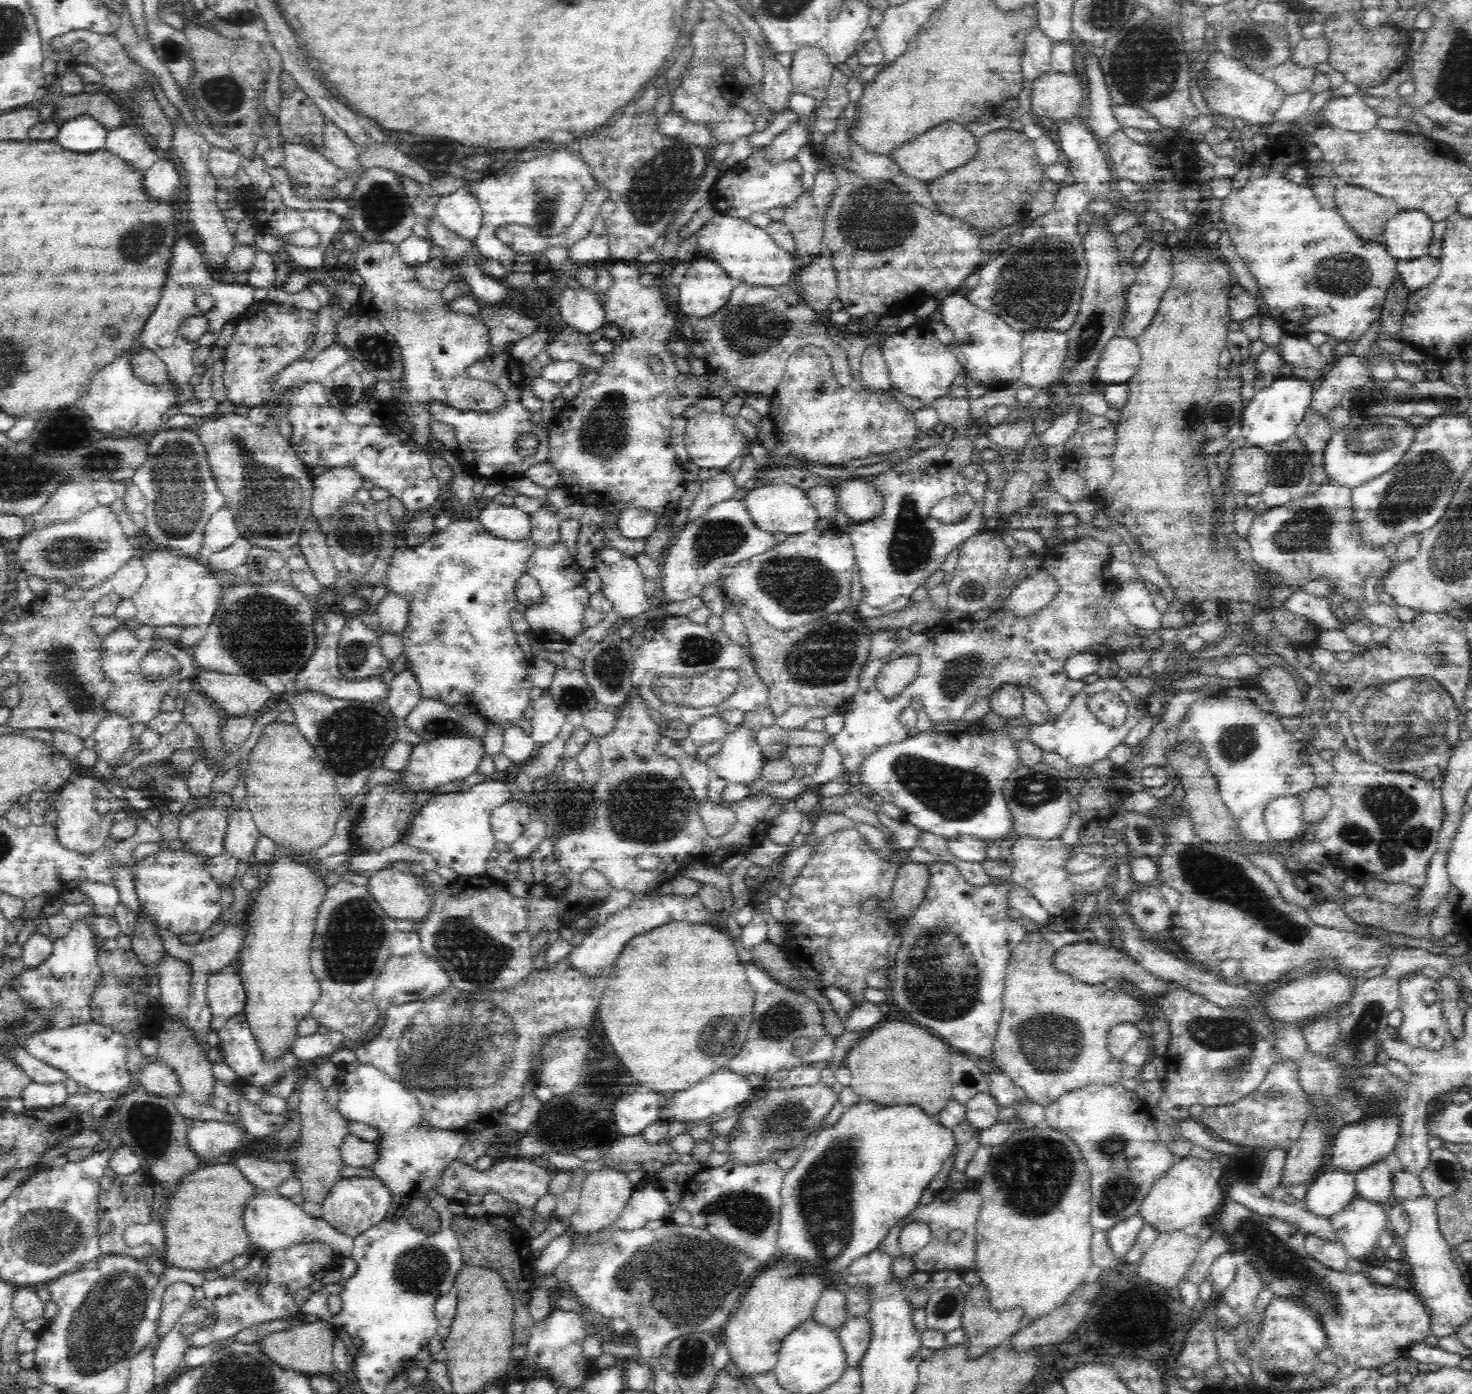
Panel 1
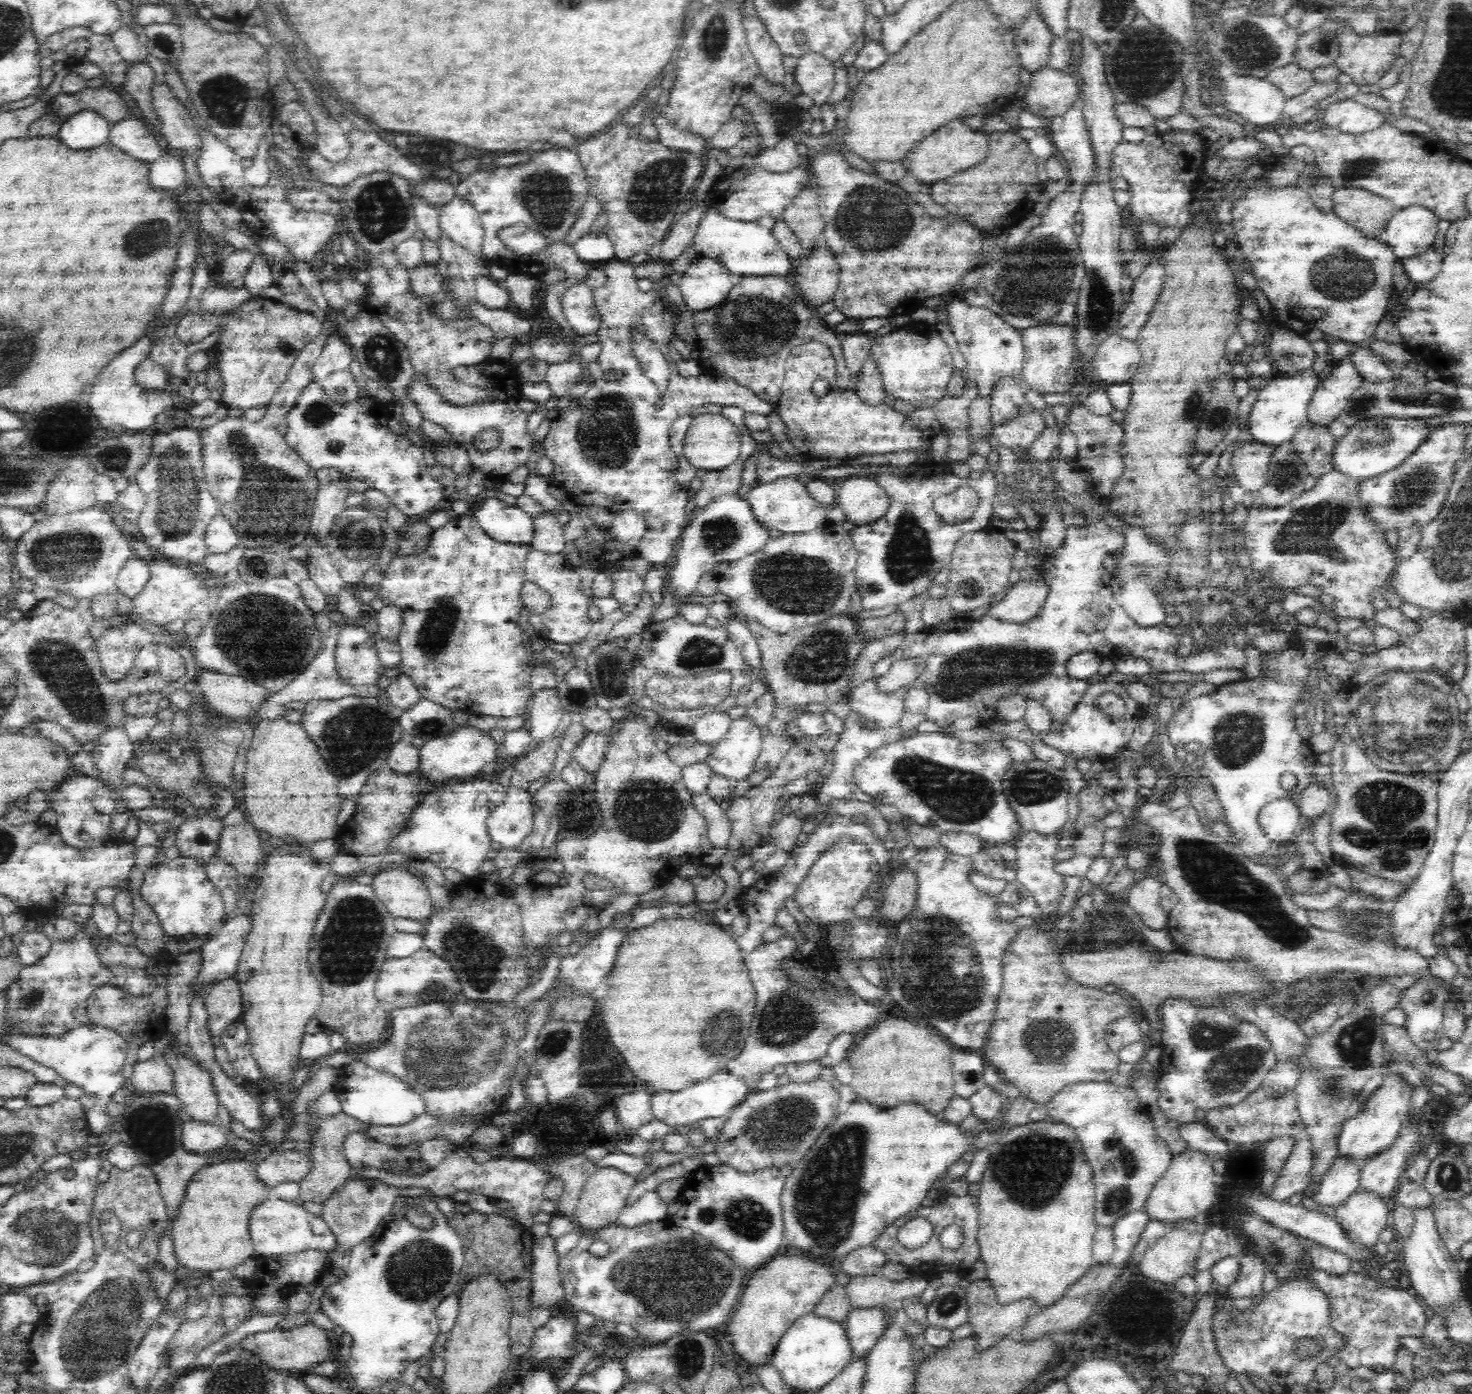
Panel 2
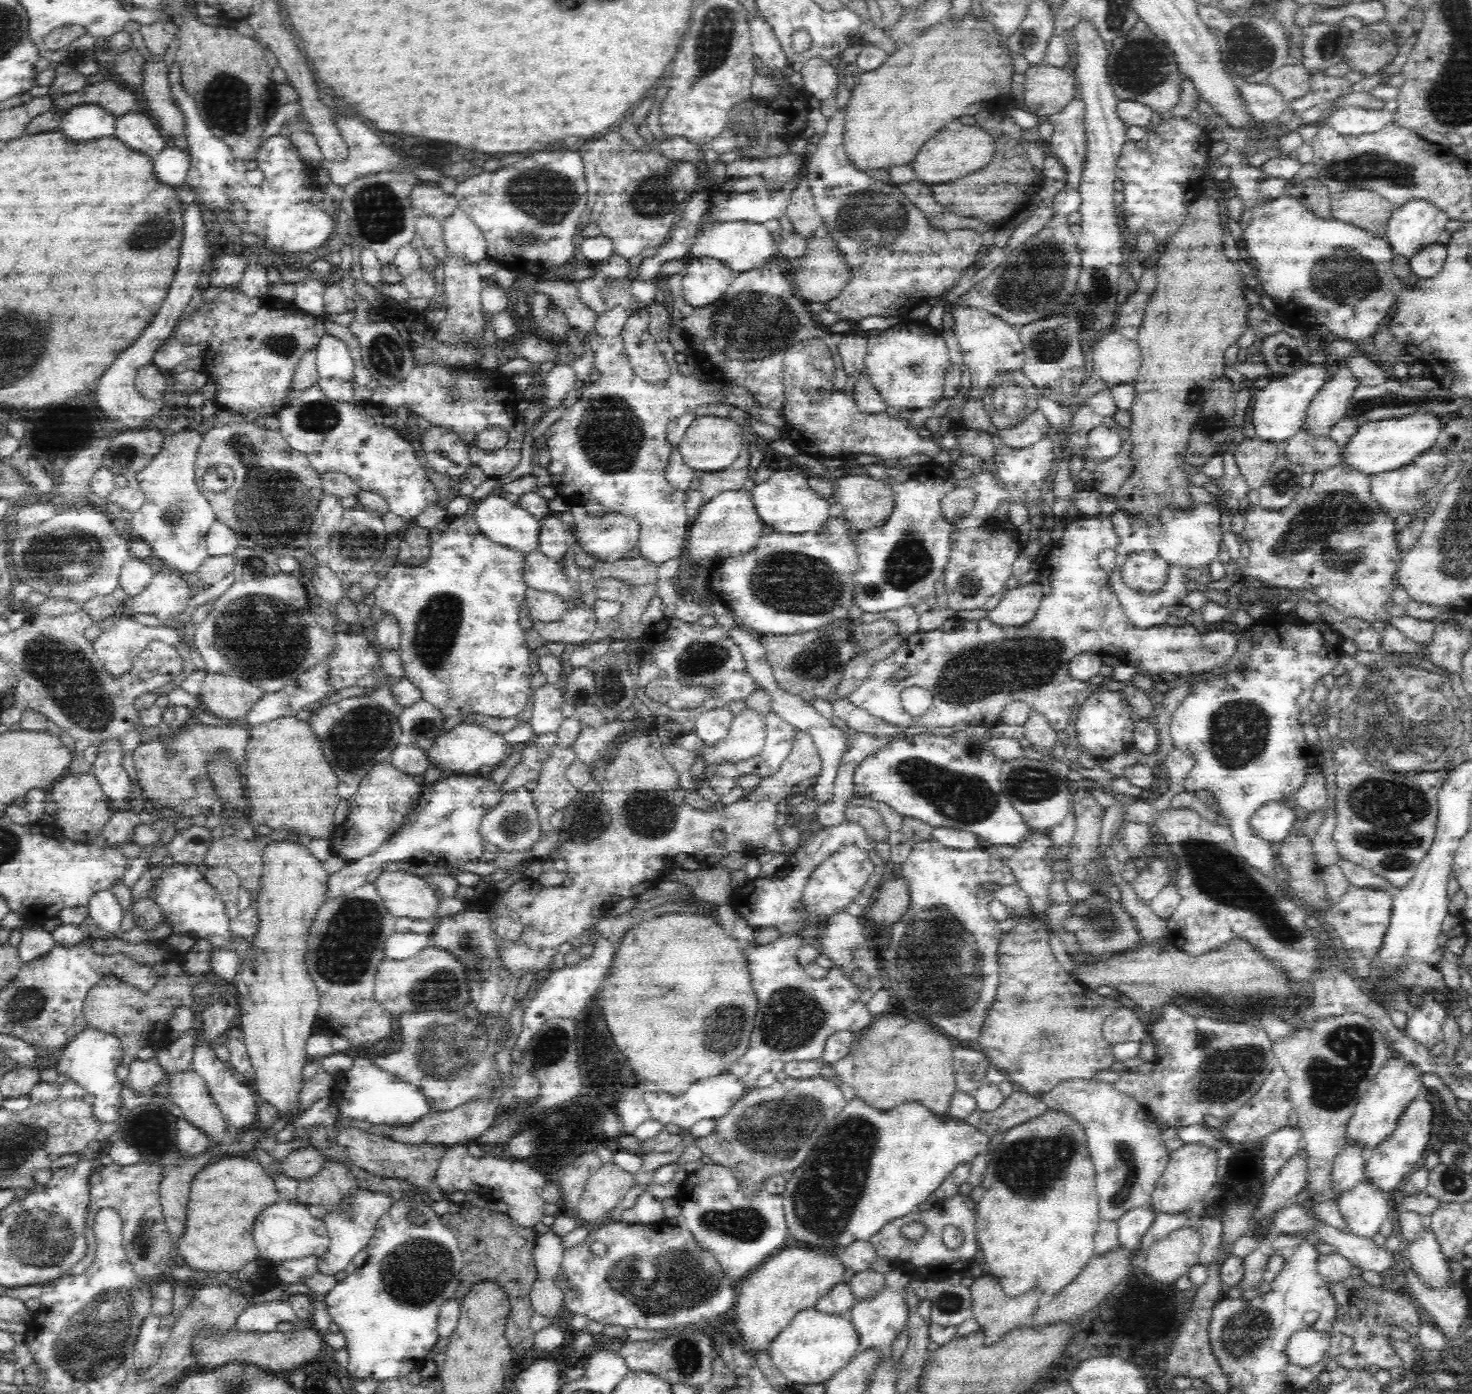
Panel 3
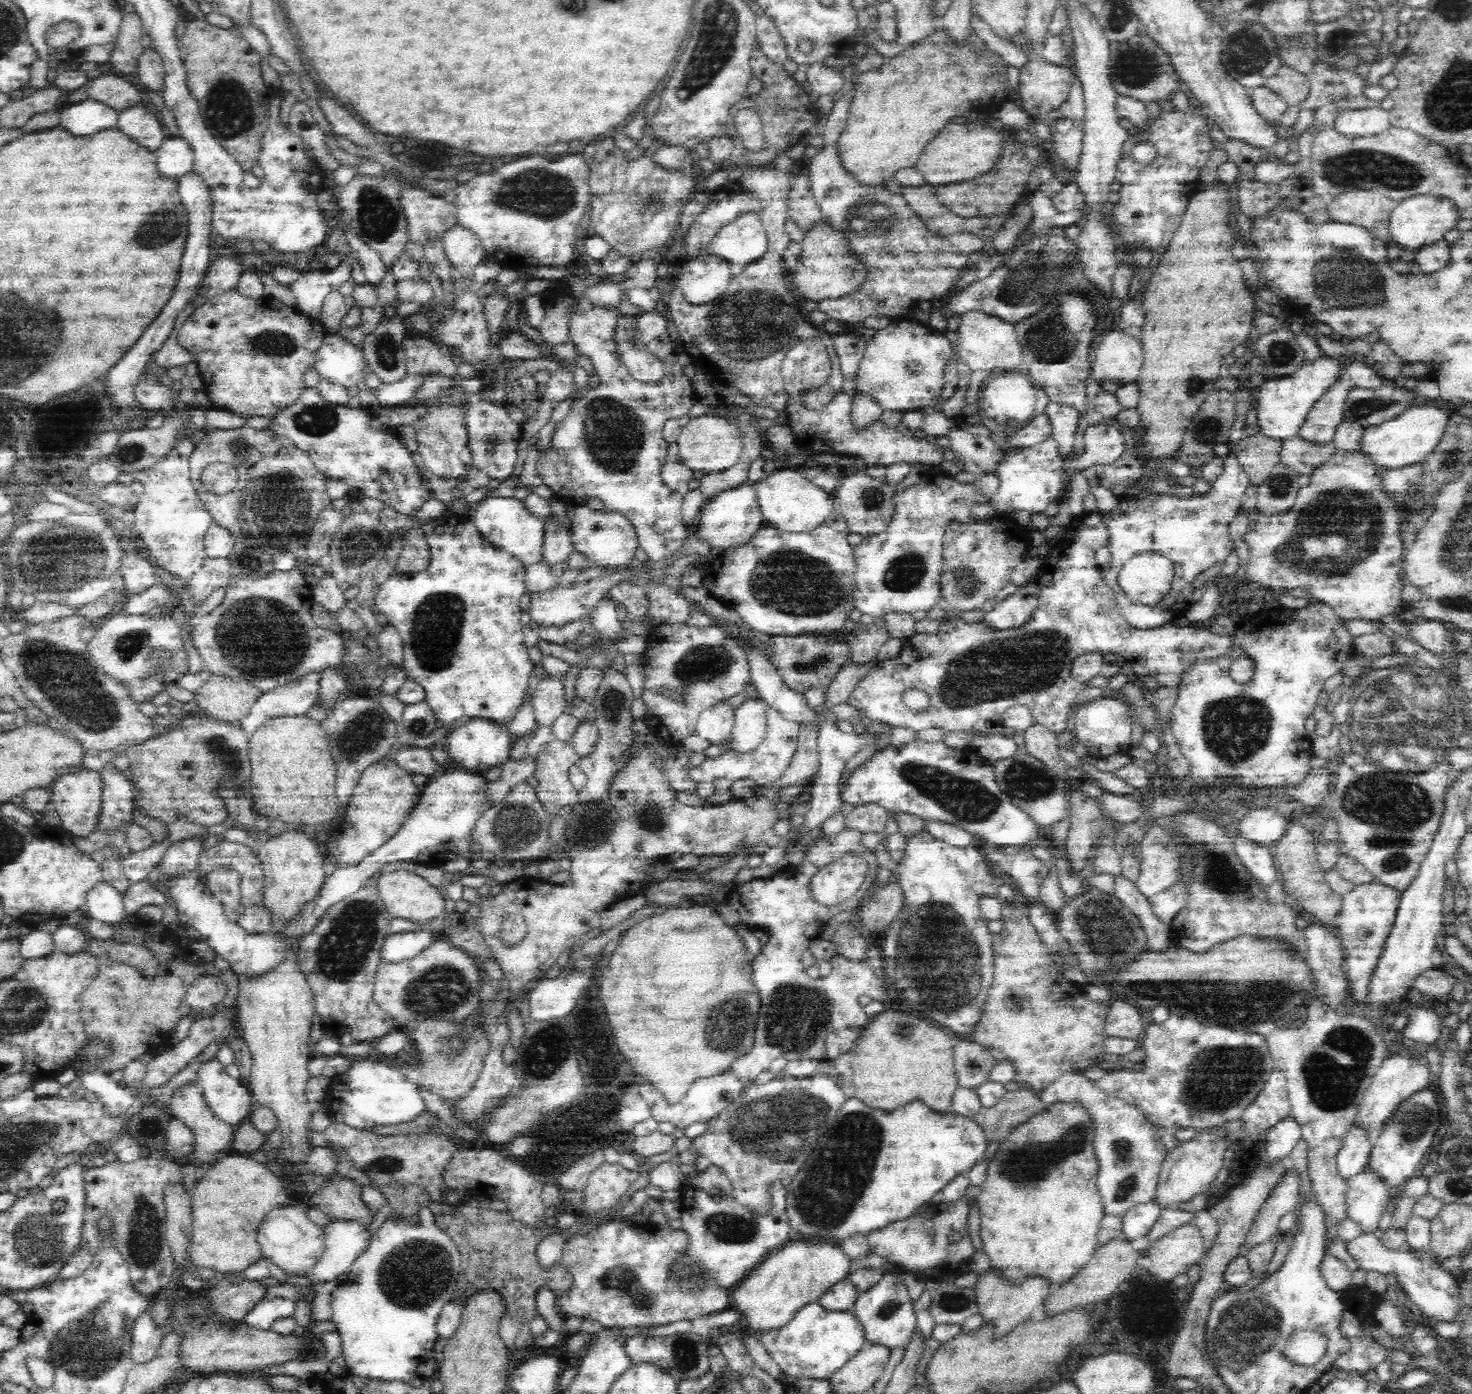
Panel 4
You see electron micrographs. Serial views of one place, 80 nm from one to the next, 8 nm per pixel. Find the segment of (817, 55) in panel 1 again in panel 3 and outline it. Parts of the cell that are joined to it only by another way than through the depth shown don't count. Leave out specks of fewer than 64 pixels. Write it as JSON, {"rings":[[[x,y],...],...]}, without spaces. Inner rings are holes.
{"rings":[[[818,58],[808,59],[801,70],[803,76],[803,91],[813,103],[836,95],[840,82],[841,70],[832,67],[828,61]]]}

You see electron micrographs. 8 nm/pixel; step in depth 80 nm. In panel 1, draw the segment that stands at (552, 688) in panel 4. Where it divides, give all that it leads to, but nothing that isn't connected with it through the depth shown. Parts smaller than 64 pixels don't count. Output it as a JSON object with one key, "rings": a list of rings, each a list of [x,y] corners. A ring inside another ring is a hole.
{"rings":[[[544,691],[538,700],[532,701],[531,706],[534,714],[531,717],[532,732],[529,735],[538,749],[556,738],[566,715],[560,711],[548,691]]]}

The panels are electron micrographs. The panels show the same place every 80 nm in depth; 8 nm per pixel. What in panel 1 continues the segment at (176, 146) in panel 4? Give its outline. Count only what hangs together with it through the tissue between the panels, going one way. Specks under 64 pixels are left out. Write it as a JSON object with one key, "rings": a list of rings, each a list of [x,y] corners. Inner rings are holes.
{"rings":[[[164,157],[144,173],[146,192],[164,202],[172,201],[177,196],[179,185],[180,174],[177,166]]]}

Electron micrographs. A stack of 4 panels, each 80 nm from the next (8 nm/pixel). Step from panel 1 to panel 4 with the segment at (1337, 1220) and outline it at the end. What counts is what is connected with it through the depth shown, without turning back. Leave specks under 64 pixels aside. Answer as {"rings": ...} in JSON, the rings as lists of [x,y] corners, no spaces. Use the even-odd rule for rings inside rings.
{"rings":[[[1366,1164],[1356,1177],[1347,1180],[1345,1197],[1349,1218],[1358,1222],[1364,1233],[1373,1233],[1387,1201],[1394,1194],[1395,1190]]]}

